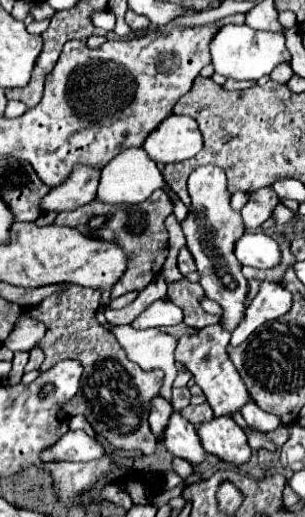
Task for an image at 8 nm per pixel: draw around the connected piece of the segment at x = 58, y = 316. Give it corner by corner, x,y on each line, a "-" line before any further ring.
67,283
65,289
59,289
45,297
37,307
27,309
27,313
37,313
39,321
45,323
47,333
41,339
39,347
45,351
45,361
41,373
51,369
57,361
77,359
83,365
81,391
73,399
61,405
67,415
83,415
97,435
105,437
115,449
141,451
143,455
153,455
157,441
149,429
147,417
151,401
159,395
163,385
163,371
143,371
139,365
133,365
117,339
109,329
97,323
95,315
101,309
101,293
89,287

